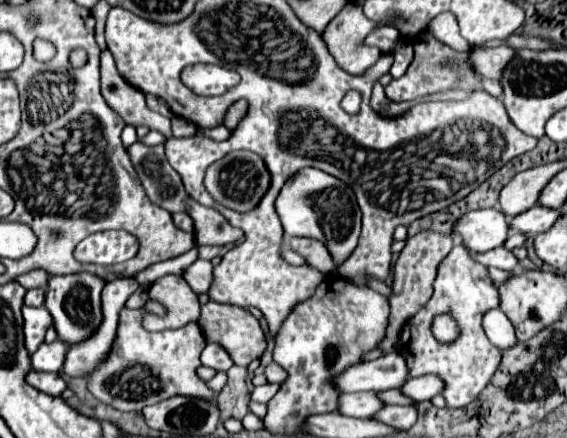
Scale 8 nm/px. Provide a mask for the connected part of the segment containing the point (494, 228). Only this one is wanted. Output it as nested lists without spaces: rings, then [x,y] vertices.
[[[496,208],[472,210],[454,224],[454,232],[462,236],[462,244],[470,252],[488,252],[504,244],[508,220]]]

